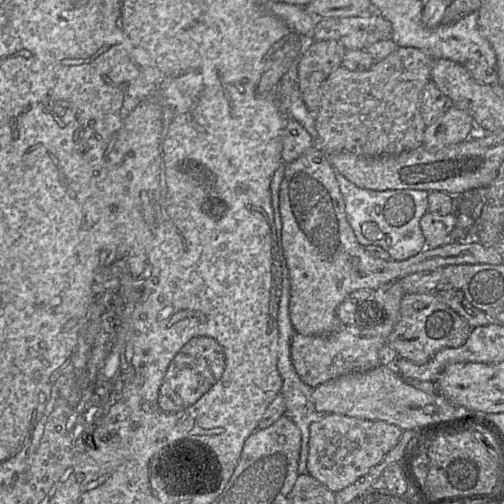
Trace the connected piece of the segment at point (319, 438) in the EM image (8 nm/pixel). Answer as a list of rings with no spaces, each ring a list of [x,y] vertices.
[[[330,413],[310,425],[307,473],[333,493],[353,484],[391,451],[403,430],[378,420],[365,420]]]

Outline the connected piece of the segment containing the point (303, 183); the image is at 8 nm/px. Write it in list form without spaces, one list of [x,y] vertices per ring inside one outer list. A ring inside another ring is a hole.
[[[319,146],[310,147],[285,166],[279,207],[282,246],[290,280],[289,315],[296,333],[302,335],[329,334],[346,326],[337,317],[336,309],[354,291],[366,289],[375,292],[394,280],[451,265],[503,264],[497,247],[486,247],[475,239],[448,242],[434,249],[425,248],[404,261],[372,257],[358,242],[347,220],[335,169]]]

